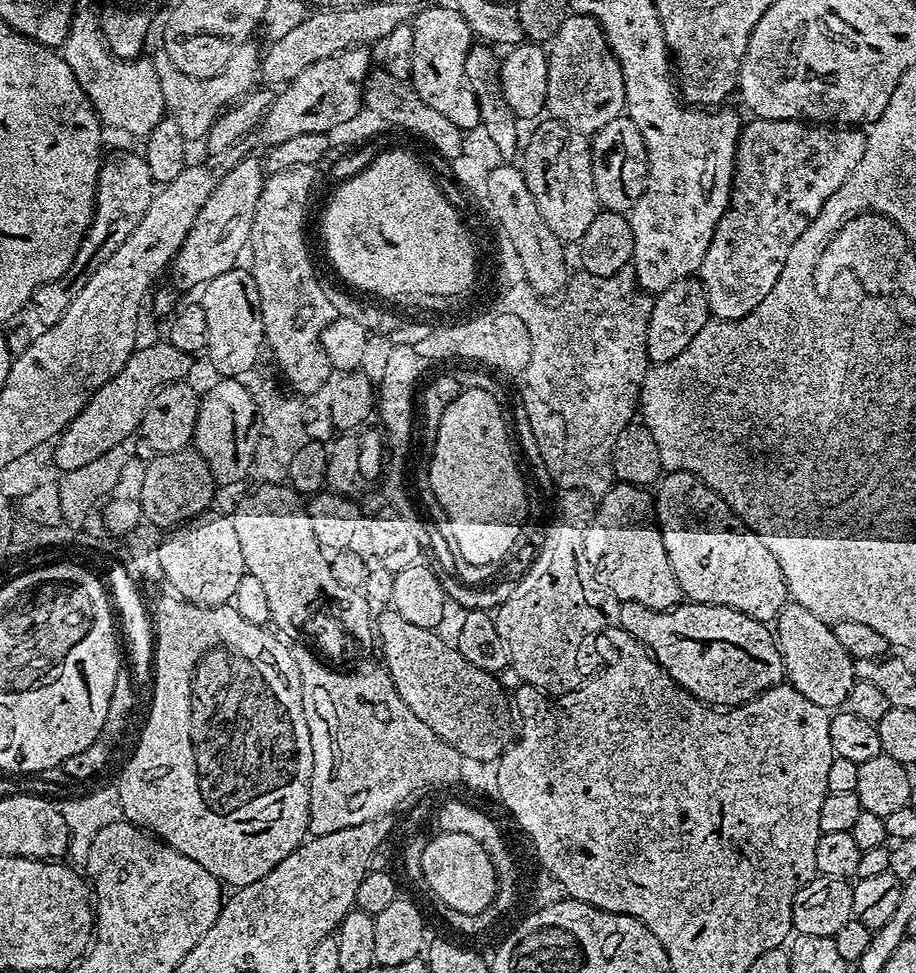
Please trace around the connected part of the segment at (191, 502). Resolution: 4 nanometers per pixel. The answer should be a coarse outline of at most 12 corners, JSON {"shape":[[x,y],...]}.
{"shape":[[195,450],[145,463],[143,519],[171,530],[212,508]]}

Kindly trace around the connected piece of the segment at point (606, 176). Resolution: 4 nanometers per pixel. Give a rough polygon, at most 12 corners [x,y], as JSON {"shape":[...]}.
{"shape":[[622,114],[591,137],[605,212],[631,213],[648,185],[642,130]]}

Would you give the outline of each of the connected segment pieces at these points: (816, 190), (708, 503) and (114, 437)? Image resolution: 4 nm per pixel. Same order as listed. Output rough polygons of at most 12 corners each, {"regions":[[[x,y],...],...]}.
{"regions":[[[752,118],[698,279],[766,294],[864,153],[856,126]],[[689,472],[655,485],[685,601],[767,625],[790,603],[778,558]],[[181,345],[137,347],[54,444],[78,470],[135,437],[150,398],[181,383]]]}

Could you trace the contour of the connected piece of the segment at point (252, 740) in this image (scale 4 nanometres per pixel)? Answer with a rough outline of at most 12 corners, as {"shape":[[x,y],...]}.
{"shape":[[154,612],[123,819],[221,885],[309,835],[291,647]]}

